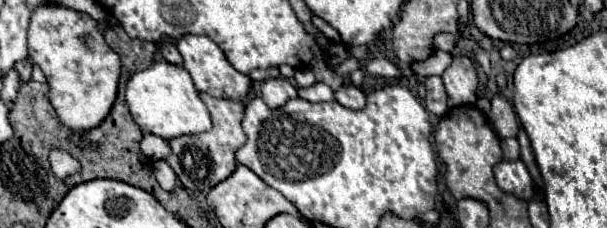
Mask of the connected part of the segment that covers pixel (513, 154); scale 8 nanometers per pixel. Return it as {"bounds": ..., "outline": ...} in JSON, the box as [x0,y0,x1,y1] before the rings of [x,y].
{"bounds":[502,137,520,161],"outline":[[[514,137],[510,139],[502,139],[502,151],[504,151],[504,159],[508,161],[516,161],[520,159],[520,147],[518,147],[518,141]]]}

